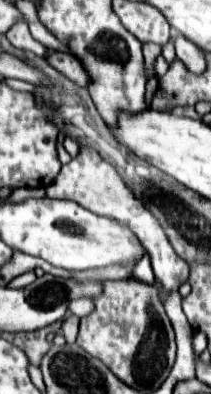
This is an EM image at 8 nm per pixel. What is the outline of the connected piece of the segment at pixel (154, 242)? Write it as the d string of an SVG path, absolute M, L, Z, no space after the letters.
M82 147L80 153L78 153L78 157L72 159L68 165L62 165L62 169L60 169L58 177L54 179L54 183L50 183L50 187L46 187L44 191L46 191L46 197L52 197L52 199L54 197L56 199L72 199L72 201L80 203L82 207L90 209L96 215L104 215L104 217L116 219L120 223L126 223L138 235L138 239L142 239L142 245L150 253L154 275L162 283L162 293L176 291L182 283L188 281L188 273L190 273L188 271L188 263L184 259L178 259L178 255L172 249L170 241L166 239L160 223L132 195L132 191L120 179L120 175L116 173L116 169L110 163L106 163L94 149Z

